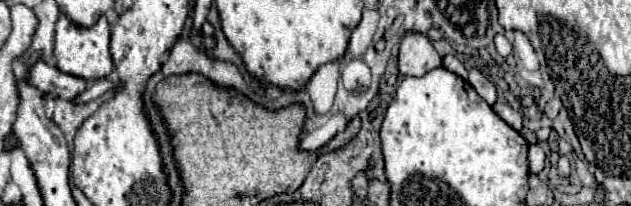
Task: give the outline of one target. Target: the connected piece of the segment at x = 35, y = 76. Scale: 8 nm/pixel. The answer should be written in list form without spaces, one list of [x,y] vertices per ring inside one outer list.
[[[38,61],[30,71],[30,83],[40,89],[42,93],[54,93],[60,99],[72,101],[86,89],[86,81],[82,77],[74,77],[62,73],[60,69]]]

